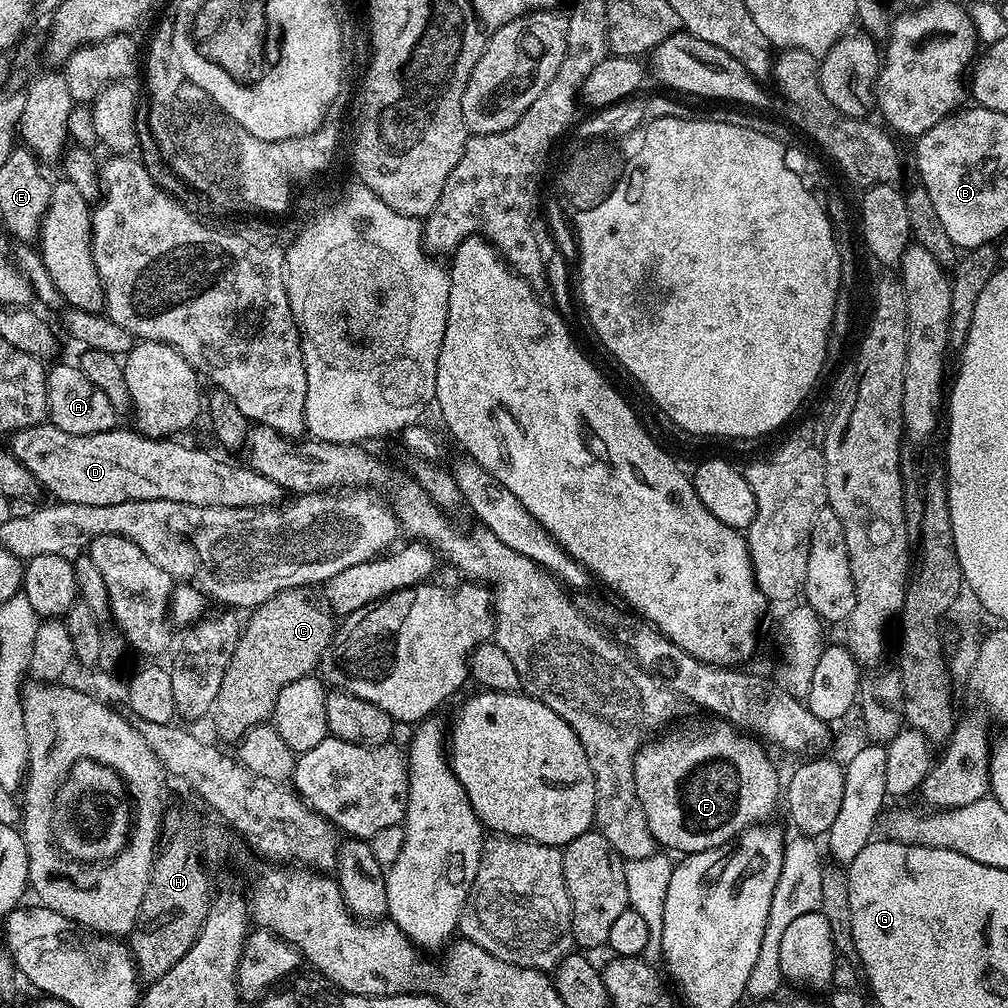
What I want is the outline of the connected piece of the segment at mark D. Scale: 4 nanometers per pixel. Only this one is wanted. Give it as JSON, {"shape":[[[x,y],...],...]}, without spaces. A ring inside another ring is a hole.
{"shape":[[[50,422],[35,424],[29,428],[23,428],[17,432],[11,433],[10,451],[26,470],[35,478],[37,485],[49,492],[49,497],[55,498],[61,504],[81,504],[82,506],[114,506],[118,502],[154,502],[155,500],[165,500],[166,502],[182,502],[190,506],[214,506],[215,508],[267,508],[275,505],[277,502],[285,499],[286,493],[283,488],[278,486],[278,482],[270,482],[262,474],[258,474],[254,469],[245,466],[243,463],[231,464],[228,460],[219,460],[216,456],[211,456],[204,448],[191,448],[188,444],[179,444],[176,438],[157,438],[154,436],[143,436],[141,432],[133,430],[131,427],[123,428],[117,426],[110,429],[109,432],[99,432],[89,436],[79,436],[78,434],[66,434],[66,430],[58,430]]]}

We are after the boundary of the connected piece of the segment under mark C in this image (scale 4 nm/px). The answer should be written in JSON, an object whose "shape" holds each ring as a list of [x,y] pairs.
{"shape":[[[286,588],[259,604],[243,625],[234,658],[230,658],[230,666],[226,666],[226,678],[222,678],[216,707],[210,716],[226,739],[239,741],[254,726],[265,723],[278,702],[278,694],[282,694],[290,682],[313,675],[321,667],[338,624],[333,613],[323,603],[315,604],[308,594],[302,588]]]}

